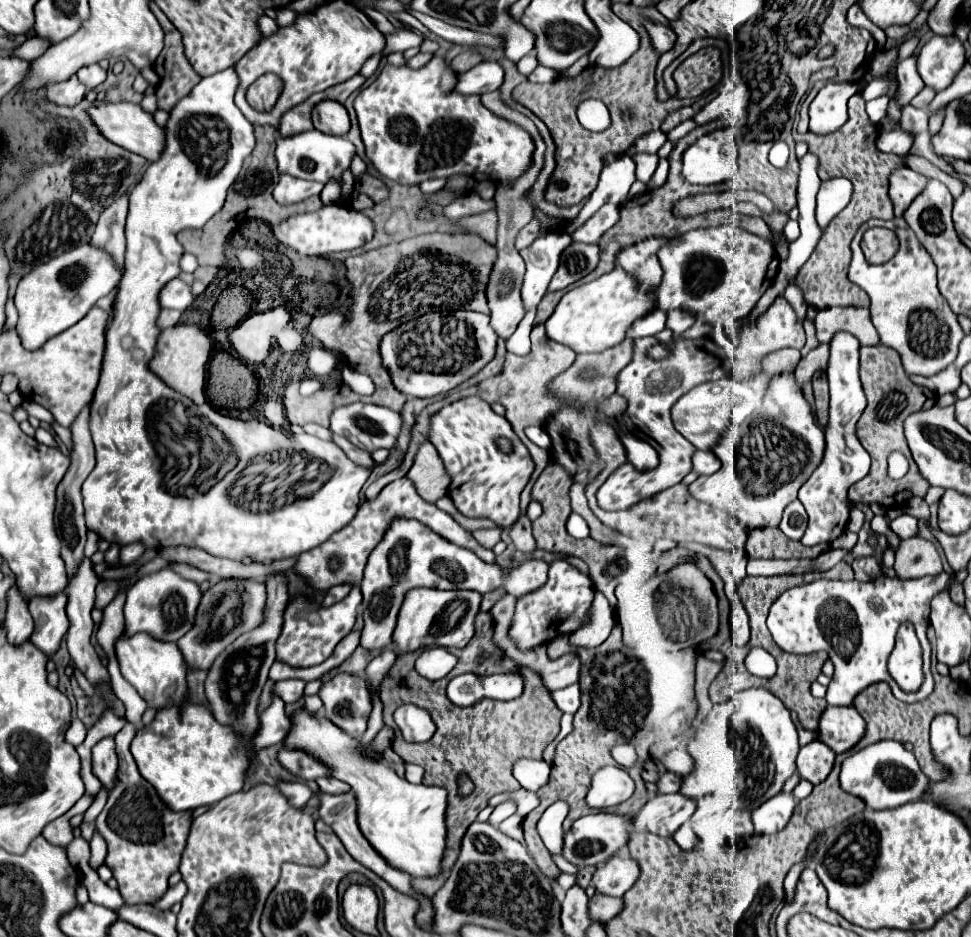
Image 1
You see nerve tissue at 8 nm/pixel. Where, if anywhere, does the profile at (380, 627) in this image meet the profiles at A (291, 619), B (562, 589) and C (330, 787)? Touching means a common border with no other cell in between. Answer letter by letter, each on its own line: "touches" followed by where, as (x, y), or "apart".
A: touches (362, 597)
B: touches (537, 587)
C: apart

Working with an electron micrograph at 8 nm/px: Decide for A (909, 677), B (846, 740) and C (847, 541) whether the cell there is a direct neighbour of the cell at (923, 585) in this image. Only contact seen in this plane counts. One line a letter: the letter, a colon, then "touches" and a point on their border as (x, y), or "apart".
A: touches (921, 658)
B: touches (840, 705)
C: apart

